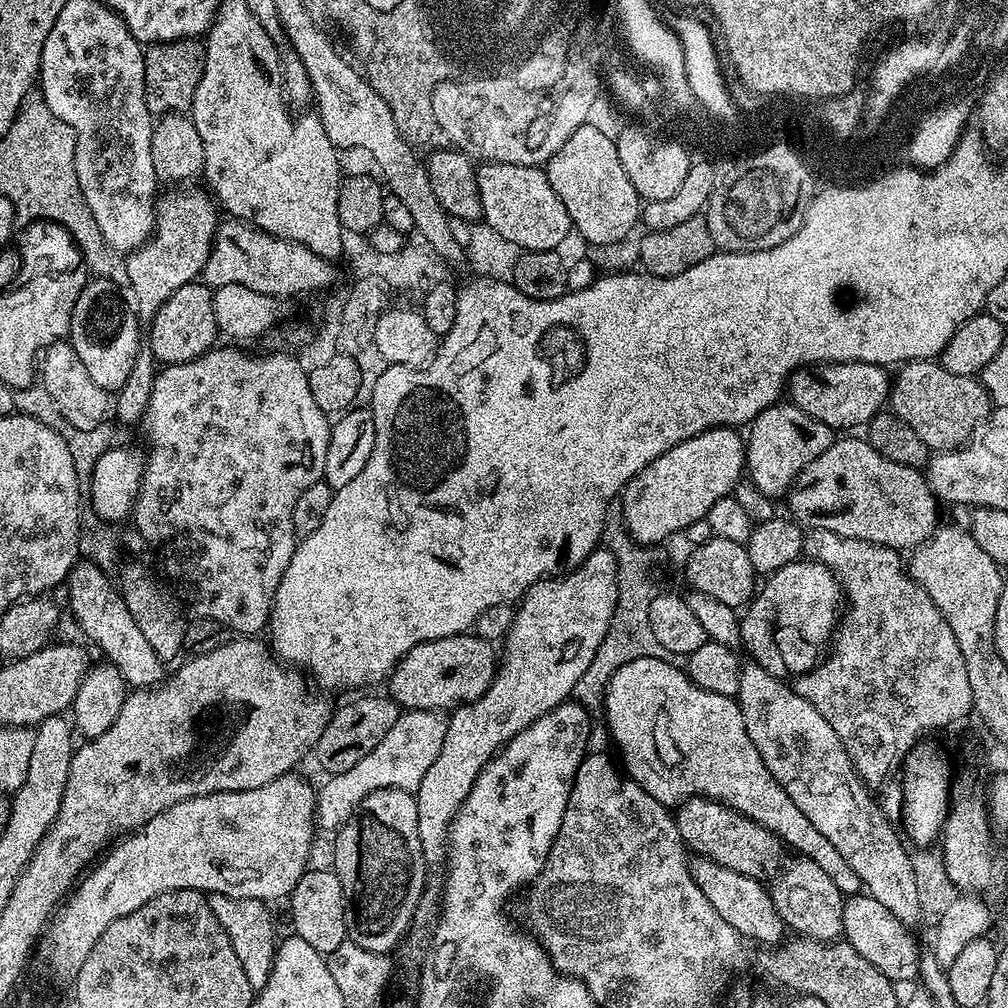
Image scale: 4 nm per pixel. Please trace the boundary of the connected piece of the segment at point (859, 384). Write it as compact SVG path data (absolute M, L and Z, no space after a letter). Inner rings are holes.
M842 362L841 364L813 364L797 368L788 377L786 396L810 418L826 422L833 430L867 426L875 415L889 403L892 380L889 369L870 362Z

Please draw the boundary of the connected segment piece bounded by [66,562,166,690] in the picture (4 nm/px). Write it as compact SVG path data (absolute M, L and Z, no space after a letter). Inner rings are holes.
M80 562L68 575L67 588L68 604L72 607L72 616L76 619L77 626L108 655L105 656L107 663L113 664L122 674L129 689L150 688L165 679L165 661L154 654L150 642L142 635L142 630L138 630L138 622L134 622L113 577L107 576L98 566Z

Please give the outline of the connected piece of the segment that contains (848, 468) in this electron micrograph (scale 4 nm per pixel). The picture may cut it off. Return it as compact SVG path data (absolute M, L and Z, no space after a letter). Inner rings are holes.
M864 438L833 439L830 447L802 470L787 500L791 519L805 529L830 530L842 538L869 540L897 550L919 548L938 527L938 499L925 473L883 457Z

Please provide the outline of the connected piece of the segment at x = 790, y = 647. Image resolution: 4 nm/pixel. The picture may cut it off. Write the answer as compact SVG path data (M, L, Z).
M801 558L771 573L759 585L740 621L740 644L748 647L751 659L770 674L781 678L795 678L813 672L823 661L833 643L842 619L842 589L838 578L818 560Z

